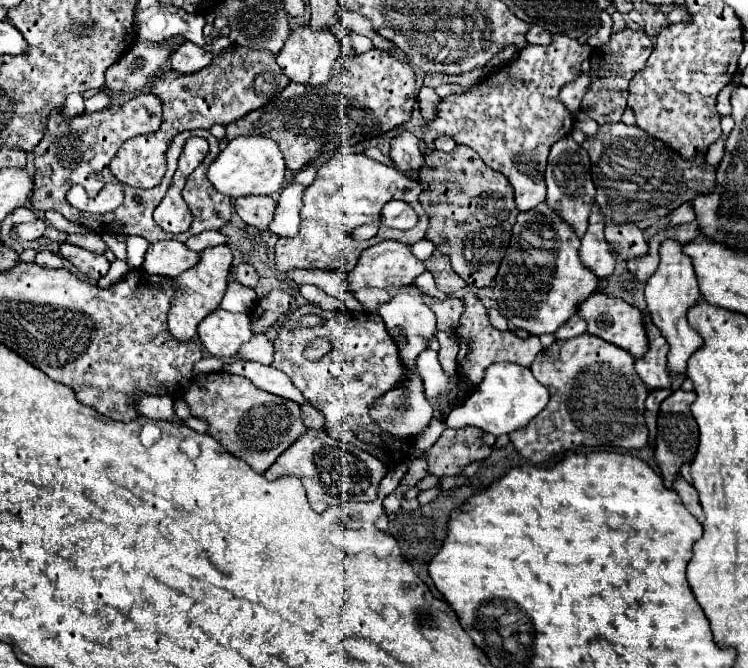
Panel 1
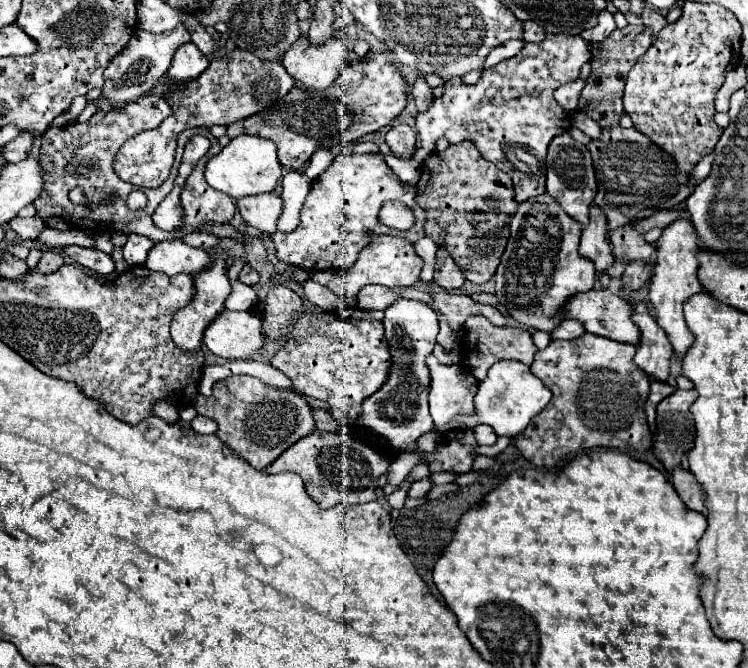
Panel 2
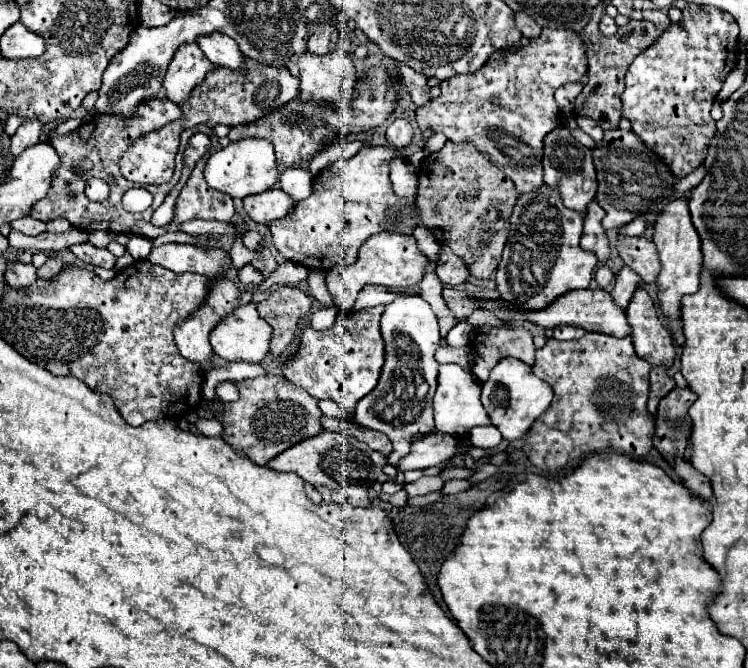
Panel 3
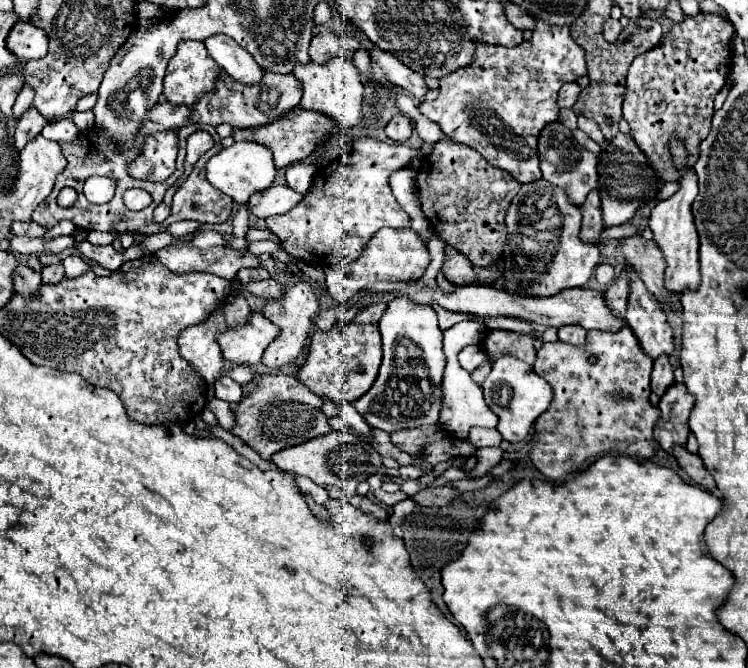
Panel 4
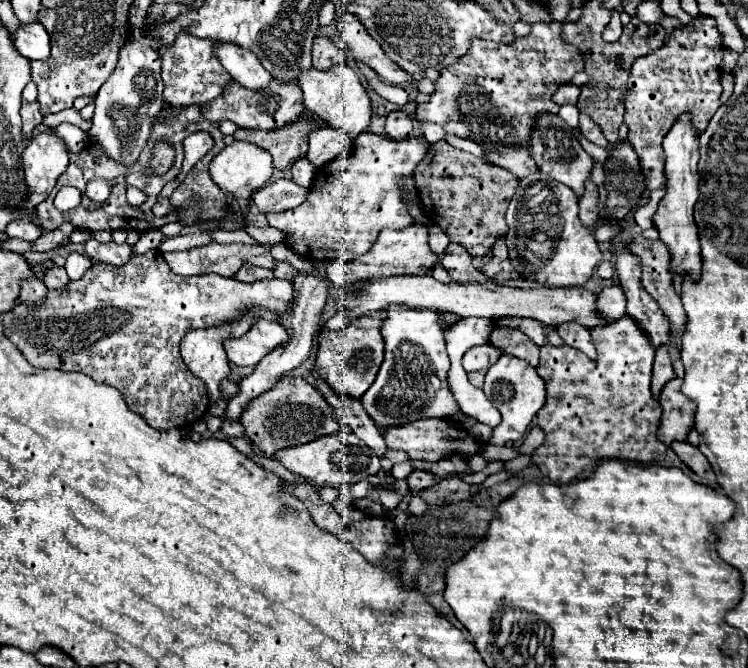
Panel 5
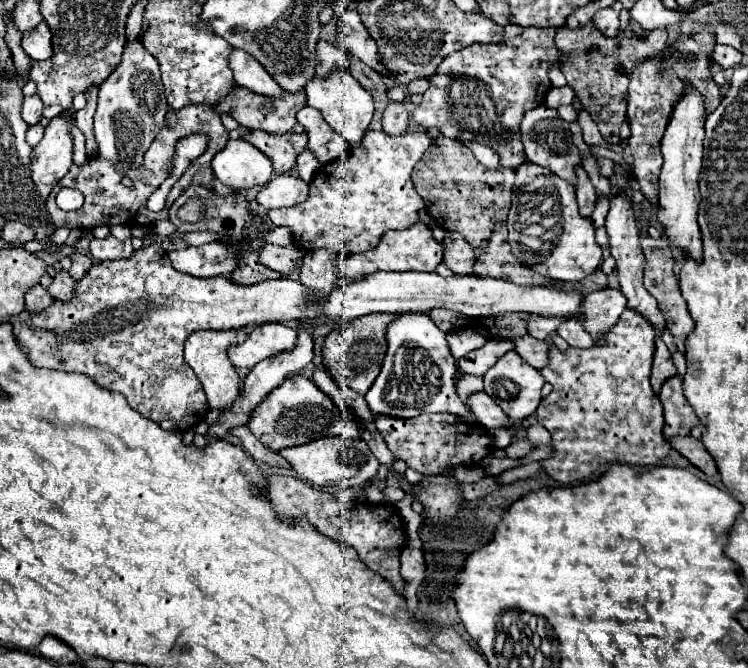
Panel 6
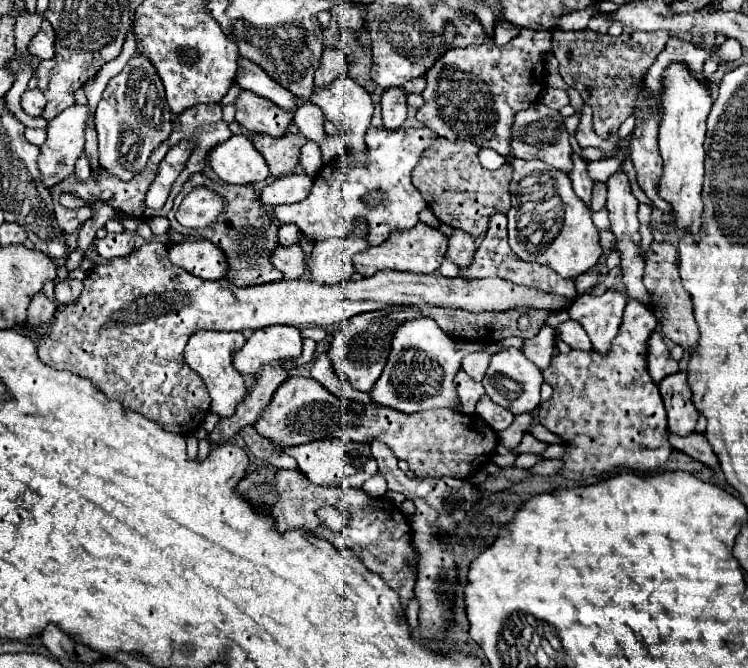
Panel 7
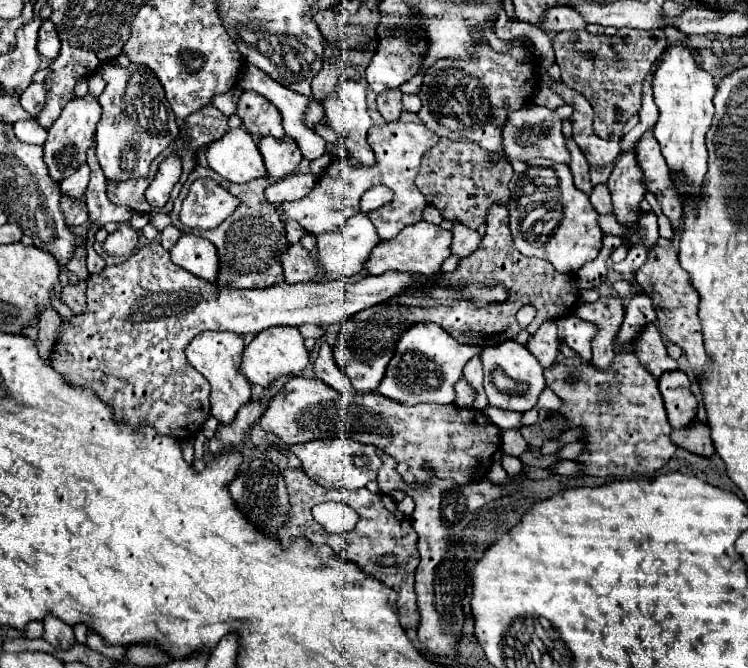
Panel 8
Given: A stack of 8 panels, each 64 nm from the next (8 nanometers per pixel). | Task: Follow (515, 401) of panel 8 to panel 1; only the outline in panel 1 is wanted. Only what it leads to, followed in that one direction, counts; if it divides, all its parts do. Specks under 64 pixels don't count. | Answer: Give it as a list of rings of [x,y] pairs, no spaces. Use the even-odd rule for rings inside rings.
[[[496,362],[486,370],[484,380],[464,400],[464,404],[460,404],[458,408],[452,408],[446,422],[432,420],[428,428],[416,437],[414,445],[421,450],[429,449],[446,428],[460,429],[464,426],[478,426],[484,432],[494,434],[494,436],[510,434],[516,428],[524,428],[546,404],[548,404],[548,390],[534,378],[530,368],[512,364],[512,362]]]

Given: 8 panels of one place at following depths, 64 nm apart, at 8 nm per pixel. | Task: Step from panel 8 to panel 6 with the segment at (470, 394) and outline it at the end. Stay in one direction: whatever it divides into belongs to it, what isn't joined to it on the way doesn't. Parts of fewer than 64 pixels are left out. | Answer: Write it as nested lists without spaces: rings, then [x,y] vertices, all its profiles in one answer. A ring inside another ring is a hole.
[[[466,374],[464,378],[458,380],[458,394],[464,400],[464,396],[468,396],[468,392],[480,392],[482,390],[482,376],[470,376]]]

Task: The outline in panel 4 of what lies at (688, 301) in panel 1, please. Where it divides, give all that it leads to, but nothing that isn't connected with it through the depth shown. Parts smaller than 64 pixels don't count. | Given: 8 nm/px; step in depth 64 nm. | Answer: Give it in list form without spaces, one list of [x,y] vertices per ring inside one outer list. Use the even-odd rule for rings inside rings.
[[[672,140],[670,144],[672,148],[672,156],[674,156],[674,162],[676,162],[676,168],[682,172],[682,178],[680,178],[680,190],[660,202],[654,210],[652,210],[652,216],[650,216],[650,230],[654,234],[654,240],[656,244],[660,246],[660,250],[664,252],[664,258],[666,258],[666,270],[664,270],[664,286],[668,292],[672,294],[682,294],[686,290],[696,290],[698,284],[700,284],[700,266],[698,266],[698,248],[700,248],[700,240],[698,240],[698,232],[696,232],[696,226],[694,226],[694,220],[692,220],[692,200],[696,198],[698,194],[698,180],[696,180],[696,172],[694,170],[686,170],[686,148],[684,144],[680,144],[680,140]]]

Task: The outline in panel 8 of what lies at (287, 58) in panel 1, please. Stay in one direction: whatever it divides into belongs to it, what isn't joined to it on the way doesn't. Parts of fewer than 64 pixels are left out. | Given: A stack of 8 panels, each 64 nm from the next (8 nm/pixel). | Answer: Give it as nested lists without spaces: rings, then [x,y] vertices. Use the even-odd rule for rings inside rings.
[[[342,80],[336,90],[322,100],[324,114],[332,126],[344,126],[348,130],[344,146],[350,156],[354,156],[364,166],[374,164],[374,152],[370,150],[366,136],[372,126],[366,104],[366,86],[362,82]]]

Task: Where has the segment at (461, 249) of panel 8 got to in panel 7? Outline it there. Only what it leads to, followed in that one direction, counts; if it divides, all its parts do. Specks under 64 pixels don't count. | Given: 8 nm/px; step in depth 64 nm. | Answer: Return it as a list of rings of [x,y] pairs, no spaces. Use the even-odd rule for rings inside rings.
[[[446,224],[440,226],[440,232],[448,238],[446,258],[450,262],[454,262],[458,268],[468,268],[472,264],[472,256],[476,252],[476,240],[472,240],[472,236],[468,236],[466,232],[448,228]]]

